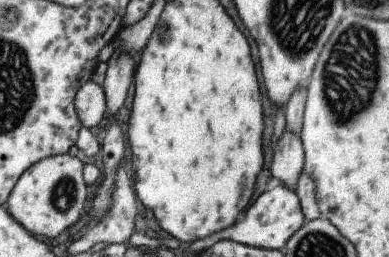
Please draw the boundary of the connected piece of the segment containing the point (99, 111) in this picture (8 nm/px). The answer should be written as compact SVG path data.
M87 80L87 83L75 92L74 110L80 125L87 129L97 125L103 119L105 96L102 87L99 86Z

